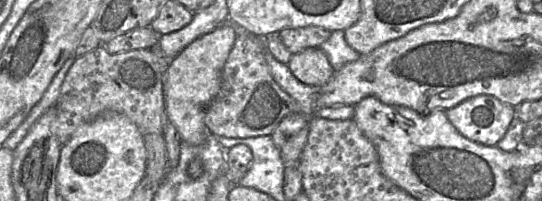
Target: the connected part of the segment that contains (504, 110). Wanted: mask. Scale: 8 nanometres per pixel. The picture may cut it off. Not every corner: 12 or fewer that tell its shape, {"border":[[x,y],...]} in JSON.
{"border":[[491,95],[445,111],[464,137],[495,146],[515,107]]}

